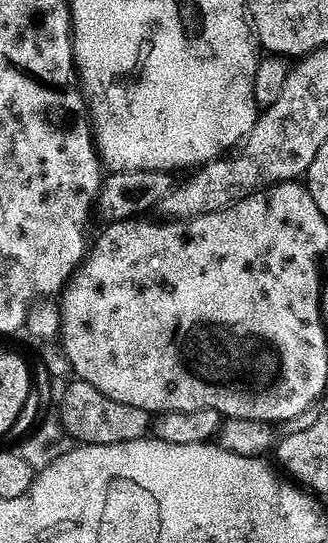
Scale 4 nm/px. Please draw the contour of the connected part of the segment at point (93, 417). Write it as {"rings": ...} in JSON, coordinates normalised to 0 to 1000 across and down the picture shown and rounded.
{"rings":[[[232,694],[207,700],[180,744],[183,790],[235,820],[363,820],[439,808],[460,794],[457,759],[424,753],[424,746],[375,746],[375,738],[338,738],[338,731],[302,724],[302,716]]]}

